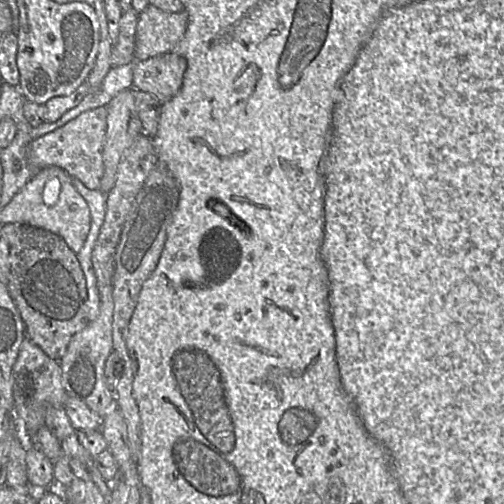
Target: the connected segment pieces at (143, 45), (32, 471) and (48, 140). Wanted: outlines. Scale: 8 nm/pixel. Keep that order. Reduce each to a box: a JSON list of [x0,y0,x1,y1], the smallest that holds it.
[[135,5,187,60],[26,448,55,496],[27,106,106,189]]

